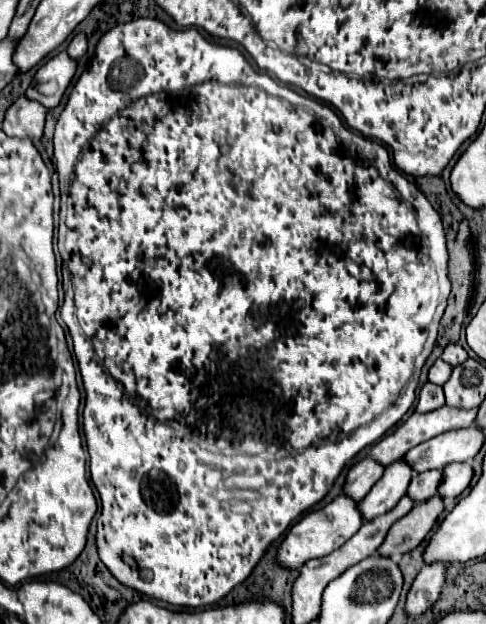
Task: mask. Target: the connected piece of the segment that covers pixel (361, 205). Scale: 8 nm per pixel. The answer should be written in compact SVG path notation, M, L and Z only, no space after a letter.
M135 18L127 24L117 24L109 32L105 32L95 48L95 54L85 68L85 72L75 82L69 100L65 104L65 110L61 112L55 134L53 134L53 146L55 146L55 164L59 172L61 184L67 184L67 240L65 248L71 256L67 268L71 272L71 284L73 294L65 294L65 304L61 308L61 318L67 324L71 338L73 338L73 352L83 376L83 388L85 388L85 410L83 410L83 428L89 448L89 470L91 480L101 496L101 516L97 520L97 550L103 564L113 572L113 576L129 586L135 588L151 598L159 598L163 602L185 606L185 608L199 608L209 606L221 600L225 594L229 594L237 584L241 584L251 570L261 560L263 552L283 536L283 532L289 528L293 520L303 516L309 508L313 508L317 502L321 502L347 462L357 456L365 446L379 440L391 426L395 426L407 410L415 402L415 390L421 374L421 366L425 364L435 346L437 339L437 328L439 320L445 312L447 298L451 292L451 280L449 280L449 252L447 252L447 238L441 224L441 216L437 210L429 204L425 194L403 174L393 168L389 152L383 144L377 144L361 134L351 132L343 126L341 118L323 102L301 96L299 92L291 90L285 84L277 84L269 74L253 68L247 58L231 46L217 44L213 40L207 40L197 28L187 30L173 30L161 20L153 18Z

